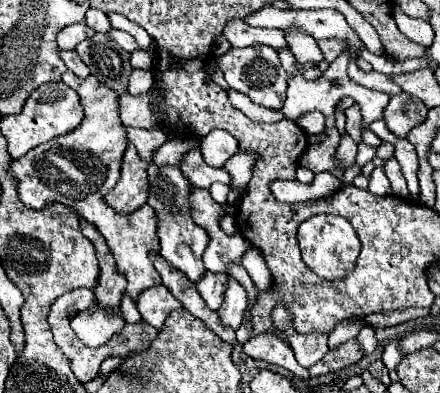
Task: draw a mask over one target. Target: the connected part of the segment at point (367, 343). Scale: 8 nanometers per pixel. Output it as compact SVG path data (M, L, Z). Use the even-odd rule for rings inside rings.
M370 326L362 328L362 332L358 334L358 338L356 338L356 340L360 342L360 348L364 350L364 354L372 354L372 352L376 350L376 344L378 344L378 340L376 340L376 336L374 336L374 330L372 330Z

